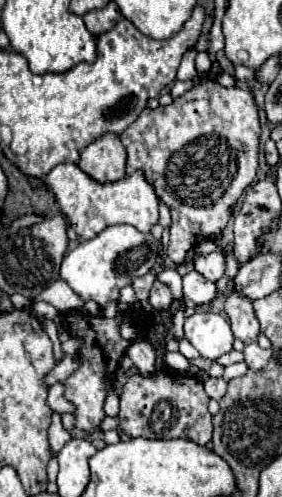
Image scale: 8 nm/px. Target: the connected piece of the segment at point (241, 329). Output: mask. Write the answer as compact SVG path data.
M232 288L224 300L224 312L232 324L232 332L236 338L240 338L242 342L256 340L260 326L258 326L258 318L254 318L252 300L242 298L242 294L238 294L238 290Z

